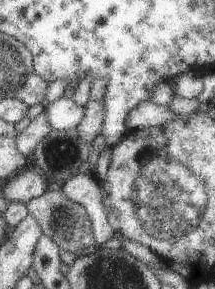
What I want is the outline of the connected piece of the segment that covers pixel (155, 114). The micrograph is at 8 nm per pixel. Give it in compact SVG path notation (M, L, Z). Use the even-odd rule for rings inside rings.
M151 100L139 102L125 117L125 129L143 129L162 125L176 119L177 115L168 109L168 105L158 105Z

